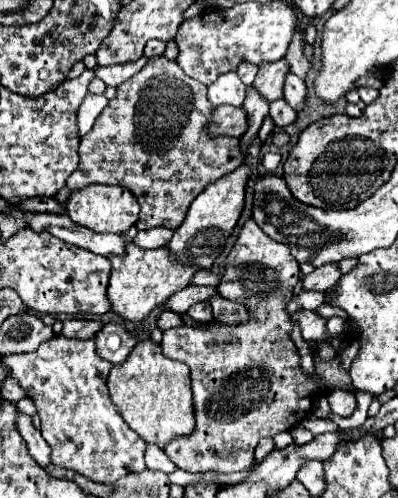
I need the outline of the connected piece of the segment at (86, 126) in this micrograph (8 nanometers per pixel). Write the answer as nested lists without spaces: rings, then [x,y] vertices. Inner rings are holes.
[[[87,94],[85,96],[85,100],[83,100],[83,104],[79,106],[79,120],[81,120],[81,136],[85,136],[91,128],[93,128],[93,124],[95,124],[95,120],[97,120],[97,116],[101,114],[101,110],[107,106],[107,98],[105,96],[91,96],[91,94]]]

